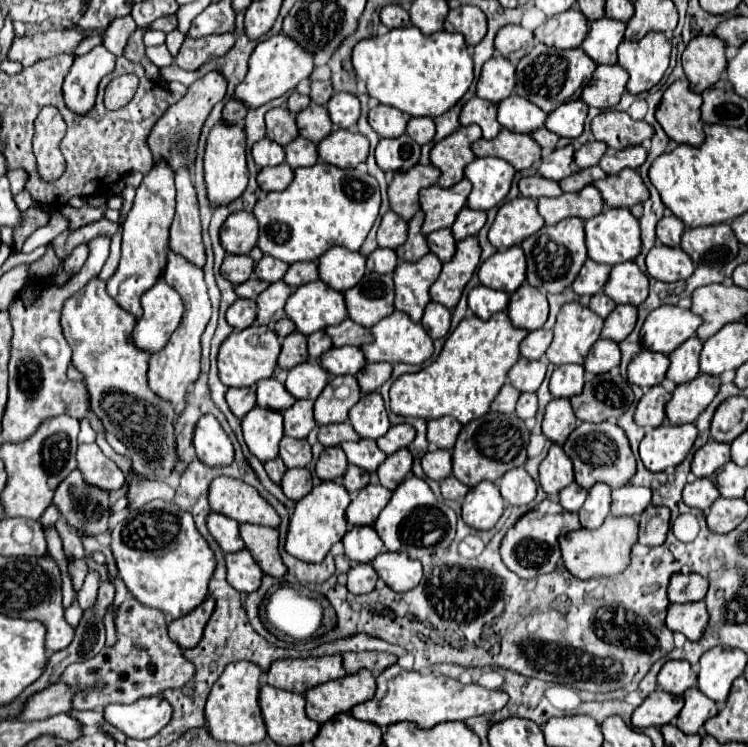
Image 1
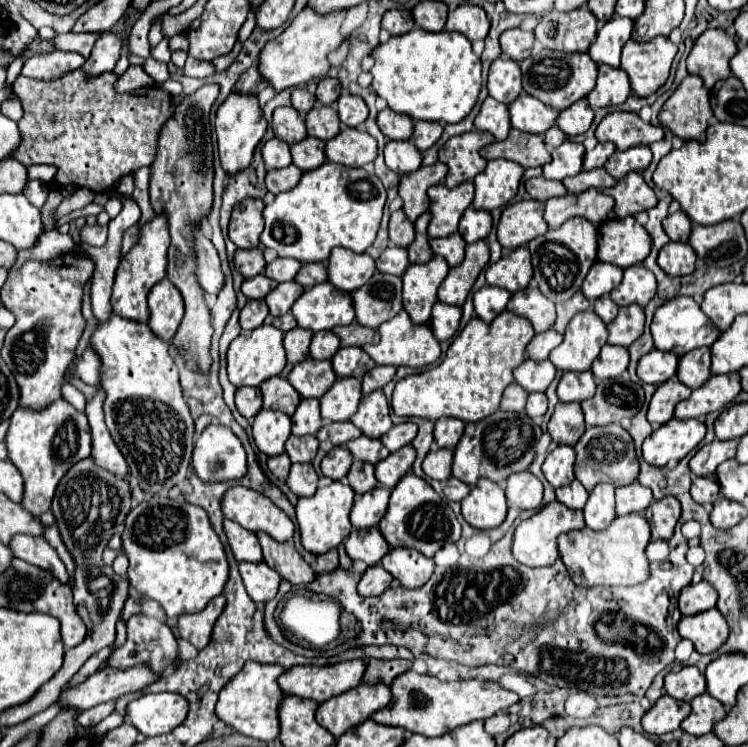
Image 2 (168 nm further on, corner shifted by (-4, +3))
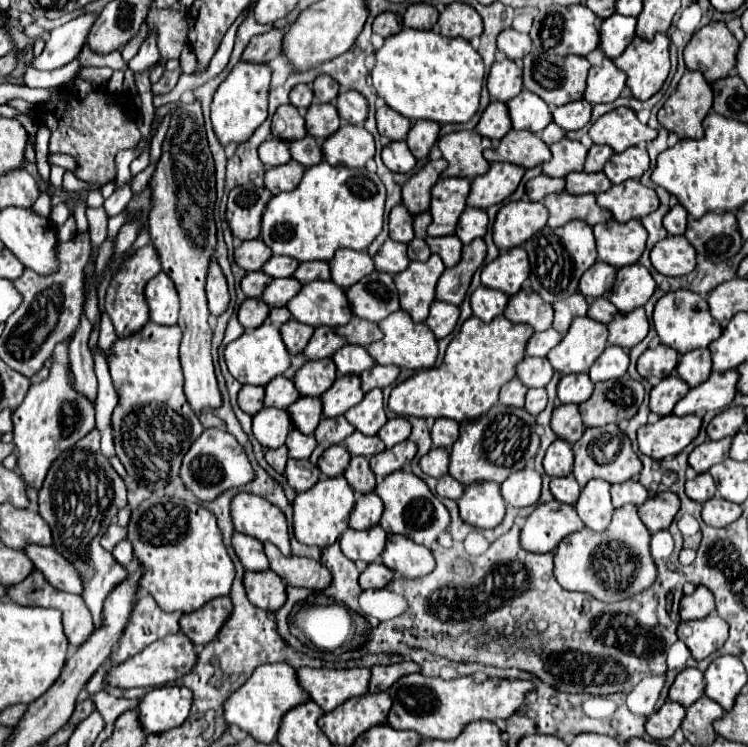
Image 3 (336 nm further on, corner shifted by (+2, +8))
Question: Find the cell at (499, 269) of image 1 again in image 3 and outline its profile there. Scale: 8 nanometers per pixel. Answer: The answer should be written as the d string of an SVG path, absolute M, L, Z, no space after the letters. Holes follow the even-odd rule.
M516 246L516 248L510 248L508 252L502 252L496 260L484 266L482 284L512 296L520 290L528 274L530 274L528 254L522 246Z

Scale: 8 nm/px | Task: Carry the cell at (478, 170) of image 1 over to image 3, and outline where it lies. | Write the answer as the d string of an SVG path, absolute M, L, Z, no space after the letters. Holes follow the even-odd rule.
M508 162L490 164L486 174L476 176L472 180L472 188L468 194L468 206L486 210L488 206L500 204L518 188L522 176L524 176L522 166L514 166Z

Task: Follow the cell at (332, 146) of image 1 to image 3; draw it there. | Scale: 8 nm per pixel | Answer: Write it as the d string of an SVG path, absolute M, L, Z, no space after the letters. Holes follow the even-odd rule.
M344 124L324 140L322 150L332 166L362 168L374 156L374 138L364 126Z

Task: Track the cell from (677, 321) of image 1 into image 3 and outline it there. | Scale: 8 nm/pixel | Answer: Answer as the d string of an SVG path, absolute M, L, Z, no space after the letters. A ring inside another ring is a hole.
M676 290L664 294L654 306L654 328L664 346L674 348L678 354L686 354L694 348L706 348L722 334L720 324L710 316L706 300L690 290Z

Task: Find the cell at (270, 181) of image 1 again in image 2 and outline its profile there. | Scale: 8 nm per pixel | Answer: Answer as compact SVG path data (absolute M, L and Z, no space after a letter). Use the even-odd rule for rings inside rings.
M288 165L286 169L270 169L266 175L266 187L276 195L282 191L294 189L300 177L302 177L302 171L296 165Z

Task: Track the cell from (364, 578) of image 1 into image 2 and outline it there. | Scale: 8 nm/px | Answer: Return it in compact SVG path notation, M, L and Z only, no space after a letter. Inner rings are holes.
M376 565L376 567L368 567L366 573L362 575L360 583L358 583L358 593L368 597L368 595L382 595L390 583L392 583L392 575L382 567L382 565Z

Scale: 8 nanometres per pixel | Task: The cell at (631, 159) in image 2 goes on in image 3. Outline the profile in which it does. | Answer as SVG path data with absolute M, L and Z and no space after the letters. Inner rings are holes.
M632 146L620 154L614 154L604 166L604 174L612 184L620 184L628 178L640 178L650 166L648 150L644 146Z

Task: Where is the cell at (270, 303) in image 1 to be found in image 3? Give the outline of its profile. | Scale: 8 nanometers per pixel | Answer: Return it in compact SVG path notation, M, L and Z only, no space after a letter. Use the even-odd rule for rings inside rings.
M278 278L274 280L262 294L262 300L270 306L270 308L276 308L276 306L286 306L286 302L298 294L298 290L302 288L302 284L296 280L296 278Z

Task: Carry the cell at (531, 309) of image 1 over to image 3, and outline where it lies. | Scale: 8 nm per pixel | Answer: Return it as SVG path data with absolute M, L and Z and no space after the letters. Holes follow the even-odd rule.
M522 288L518 294L512 296L512 302L508 300L504 316L510 322L524 322L530 324L536 332L542 332L552 326L554 310L536 292Z

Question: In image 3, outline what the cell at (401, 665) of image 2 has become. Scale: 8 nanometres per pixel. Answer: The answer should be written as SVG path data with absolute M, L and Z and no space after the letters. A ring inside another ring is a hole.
M404 660L400 664L392 664L392 666L372 666L372 676L370 676L370 692L378 692L378 690L388 690L400 676L404 674L412 674L412 672L420 672L420 666L412 660Z

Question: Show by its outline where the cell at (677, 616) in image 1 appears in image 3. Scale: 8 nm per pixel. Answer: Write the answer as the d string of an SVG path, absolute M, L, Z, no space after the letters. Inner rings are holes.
M714 612L710 618L680 622L678 638L688 646L694 660L702 660L716 652L728 638L726 622Z

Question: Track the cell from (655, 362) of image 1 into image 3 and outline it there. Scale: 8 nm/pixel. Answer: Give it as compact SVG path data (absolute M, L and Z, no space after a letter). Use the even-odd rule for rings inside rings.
M658 344L656 348L648 348L646 352L642 352L642 356L638 358L638 372L644 378L650 376L666 378L672 374L676 364L678 364L678 352L672 350L670 346Z

